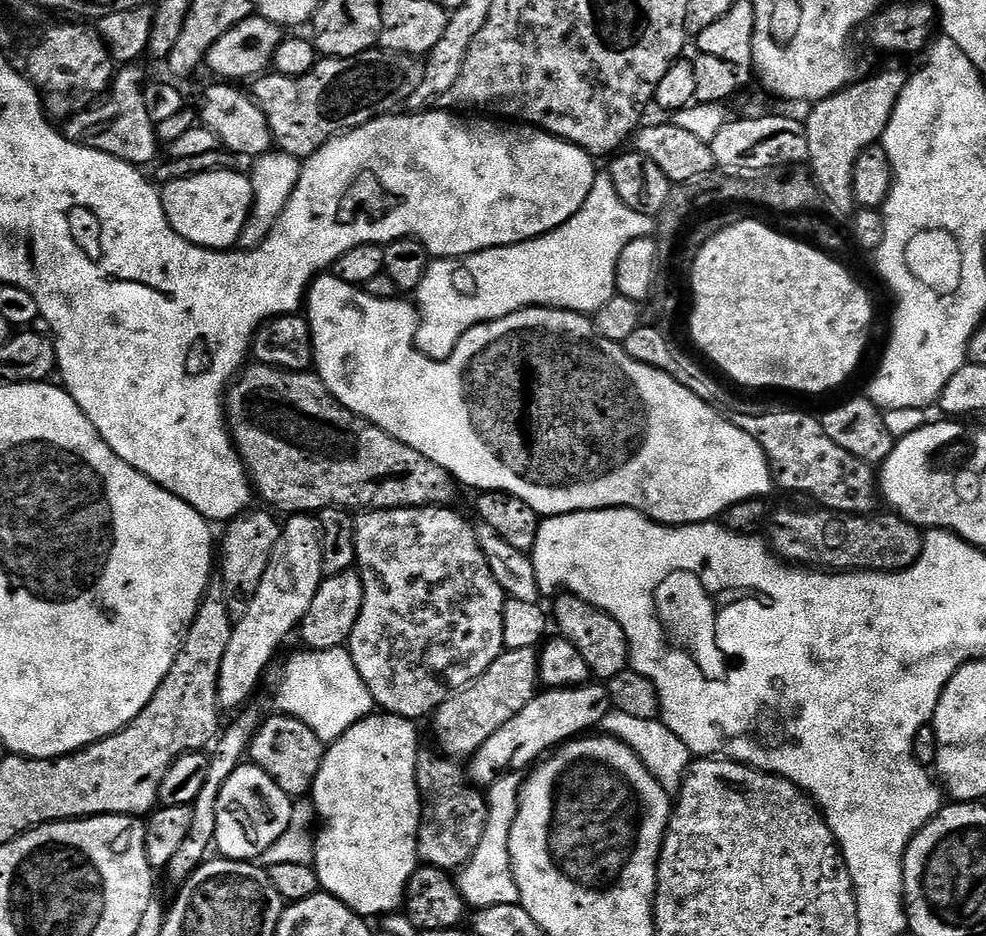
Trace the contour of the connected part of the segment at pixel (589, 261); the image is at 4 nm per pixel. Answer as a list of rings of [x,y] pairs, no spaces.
[[[600,174],[586,202],[561,228],[521,244],[491,248],[476,252],[473,256],[454,260],[433,259],[426,270],[426,278],[422,278],[418,293],[420,329],[416,335],[416,349],[431,360],[447,360],[458,342],[474,326],[501,320],[521,312],[523,308],[562,308],[566,312],[596,313],[606,306],[606,302],[610,302],[612,296],[617,295],[616,267],[622,250],[626,250],[630,242],[651,237],[656,226],[657,221],[653,217],[630,210],[630,206],[618,198],[611,175]]]

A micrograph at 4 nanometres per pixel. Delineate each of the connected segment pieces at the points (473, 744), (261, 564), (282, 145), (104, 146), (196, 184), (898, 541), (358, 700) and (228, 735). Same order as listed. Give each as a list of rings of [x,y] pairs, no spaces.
[[[536,648],[504,651],[471,688],[456,693],[436,709],[431,723],[436,731],[436,740],[440,743],[439,751],[449,758],[475,756],[482,742],[486,742],[494,730],[506,726],[506,722],[510,722],[510,718],[514,718],[522,706],[538,695],[539,675],[540,657]]]
[[[249,510],[243,516],[236,517],[227,525],[224,532],[224,545],[218,548],[218,576],[224,579],[223,591],[231,601],[230,612],[233,617],[243,616],[249,600],[258,590],[262,576],[266,574],[266,566],[270,562],[270,554],[274,554],[274,546],[280,537],[281,521],[271,511],[256,512]]]
[[[373,50],[370,52],[364,52],[363,55],[357,56],[354,59],[334,59],[327,57],[317,61],[314,70],[306,76],[299,76],[298,78],[290,78],[289,76],[283,76],[280,73],[272,72],[259,77],[250,88],[251,95],[254,97],[257,104],[266,114],[268,119],[268,125],[272,131],[272,138],[275,147],[279,151],[285,152],[287,156],[294,156],[297,158],[307,158],[315,154],[319,148],[328,140],[331,140],[334,136],[343,136],[346,132],[353,132],[356,128],[360,128],[364,124],[369,124],[372,120],[377,120],[379,116],[393,115],[397,113],[406,103],[410,101],[410,98],[414,94],[416,88],[421,86],[424,76],[424,64],[415,57],[402,56],[397,53],[389,53],[382,50]]]
[[[124,66],[119,69],[113,79],[110,89],[112,101],[108,104],[108,112],[112,121],[100,132],[100,112],[96,106],[89,107],[83,112],[75,113],[67,121],[66,135],[69,140],[84,145],[86,148],[97,148],[102,154],[110,154],[127,164],[145,166],[156,156],[158,137],[150,114],[146,110],[143,88],[146,84],[143,74],[136,66]]]
[[[239,171],[211,172],[163,185],[164,209],[173,230],[203,248],[231,249],[252,215],[252,181],[240,175]]]
[[[784,508],[781,512],[773,511],[767,539],[770,547],[781,560],[803,566],[809,570],[827,570],[833,572],[904,572],[920,561],[922,532],[915,524],[903,520],[898,514],[869,514],[854,516],[816,510],[820,512],[799,512],[796,508]]]
[[[347,647],[325,652],[300,650],[297,656],[290,657],[284,668],[284,677],[276,688],[276,706],[281,715],[296,717],[310,726],[325,744],[340,739],[376,708]]]
[[[249,710],[241,711],[239,715],[237,715],[241,716],[238,717],[229,728],[227,725],[227,727],[223,729],[222,735],[215,741],[214,749],[216,748],[216,753],[210,756],[208,760],[208,774],[206,780],[196,800],[190,805],[192,809],[190,834],[186,838],[186,842],[182,844],[182,850],[178,850],[178,854],[174,854],[174,858],[168,863],[166,869],[166,875],[176,884],[181,883],[180,885],[183,885],[185,881],[191,877],[192,873],[195,872],[205,860],[209,859],[210,849],[213,847],[216,839],[216,807],[218,806],[218,798],[222,794],[222,786],[226,786],[230,774],[234,774],[234,770],[245,763],[252,746],[252,739],[255,738],[256,730],[262,723],[262,716],[259,716],[256,712],[248,711]]]

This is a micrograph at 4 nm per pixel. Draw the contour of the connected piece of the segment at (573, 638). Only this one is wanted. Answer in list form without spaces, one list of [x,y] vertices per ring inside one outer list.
[[[571,594],[557,595],[554,603],[554,624],[560,627],[559,635],[577,648],[578,654],[585,659],[586,666],[597,681],[613,680],[629,667],[628,639],[613,616]]]

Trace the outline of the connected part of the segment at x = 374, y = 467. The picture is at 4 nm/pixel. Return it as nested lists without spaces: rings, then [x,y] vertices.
[[[253,363],[241,371],[238,379],[231,385],[230,395],[226,400],[226,412],[230,417],[230,431],[234,441],[234,447],[244,459],[244,466],[248,470],[248,475],[252,482],[255,495],[265,500],[269,509],[283,514],[319,514],[325,508],[346,508],[349,510],[379,510],[381,508],[430,508],[433,506],[448,506],[456,496],[458,485],[454,477],[442,466],[430,462],[418,450],[398,442],[390,434],[386,434],[378,426],[374,426],[368,420],[363,420],[361,416],[355,416],[348,408],[342,407],[330,394],[328,387],[320,381],[319,375],[311,371],[306,372],[285,372],[283,368],[274,368],[271,364]]]

